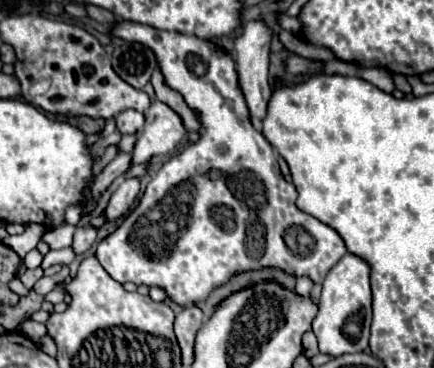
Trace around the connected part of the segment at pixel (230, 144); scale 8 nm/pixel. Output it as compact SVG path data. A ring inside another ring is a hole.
M117 21L117 25L113 27L113 35L125 41L145 43L147 47L153 49L159 67L165 75L165 83L175 91L179 91L185 97L187 105L199 115L201 137L197 143L185 147L183 153L175 155L155 173L139 205L107 239L99 243L97 259L103 265L103 269L119 283L131 281L135 285L147 285L149 289L159 287L173 303L181 307L205 301L213 289L229 283L239 273L265 269L265 267L281 269L293 277L305 275L313 283L323 283L329 269L347 253L345 243L335 229L297 209L295 185L283 179L273 147L249 119L231 55L229 53L217 55L219 47L213 41L199 39L193 35L181 35L173 31L161 31L143 23ZM151 209L181 209L177 223L179 231L175 237L171 237L175 239L175 243L167 257L151 259L151 253L145 251L145 245L133 243L131 239L133 225L137 223L139 217L145 217Z

